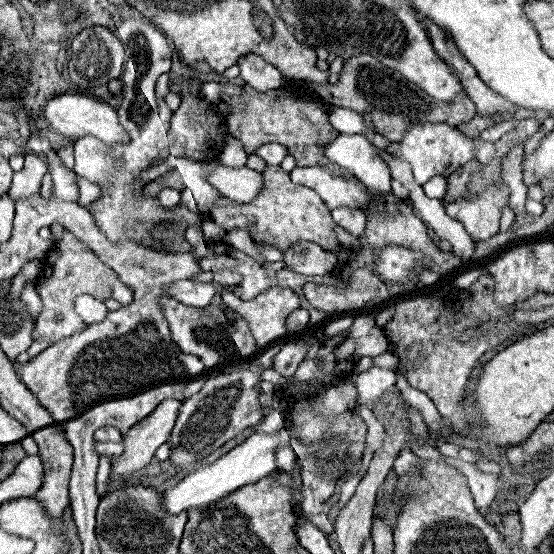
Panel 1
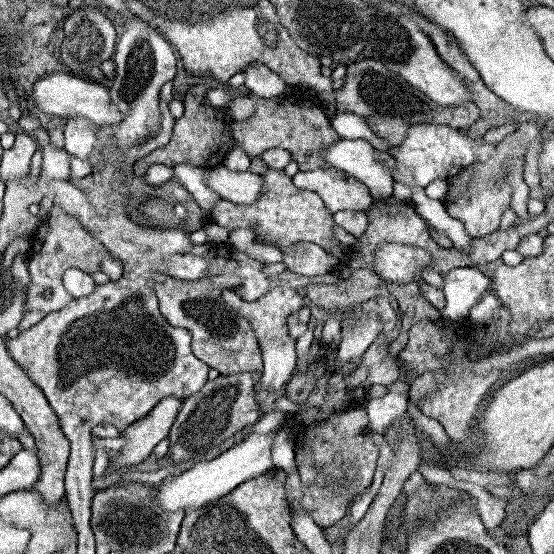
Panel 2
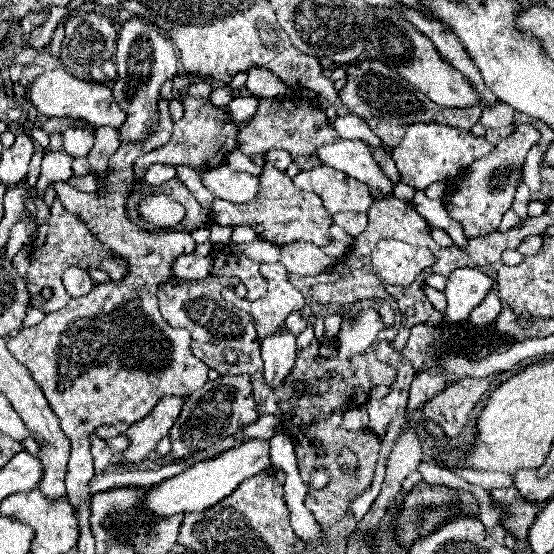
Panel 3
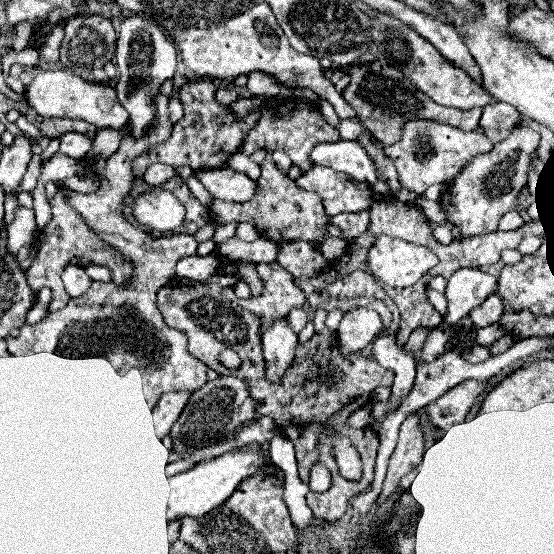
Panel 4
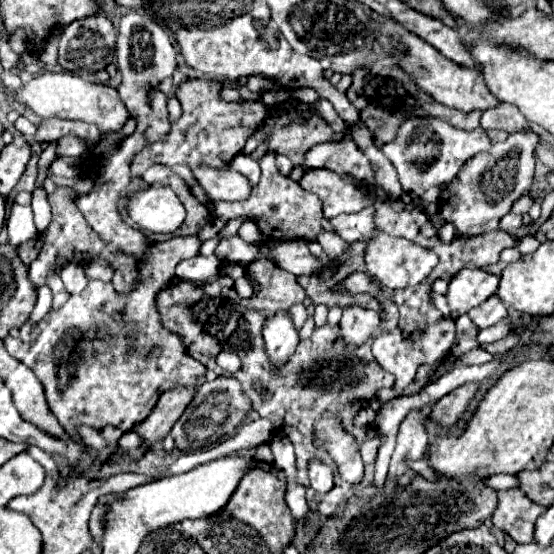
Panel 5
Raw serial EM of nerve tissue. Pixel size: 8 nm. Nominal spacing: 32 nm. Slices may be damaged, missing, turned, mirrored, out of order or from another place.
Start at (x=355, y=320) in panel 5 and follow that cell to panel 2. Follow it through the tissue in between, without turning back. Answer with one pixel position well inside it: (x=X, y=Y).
(x=354, y=342)

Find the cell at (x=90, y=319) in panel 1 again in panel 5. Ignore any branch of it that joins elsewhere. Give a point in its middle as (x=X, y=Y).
(x=73, y=276)

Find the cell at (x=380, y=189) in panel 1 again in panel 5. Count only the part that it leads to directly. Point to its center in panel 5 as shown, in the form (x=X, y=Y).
(x=341, y=157)

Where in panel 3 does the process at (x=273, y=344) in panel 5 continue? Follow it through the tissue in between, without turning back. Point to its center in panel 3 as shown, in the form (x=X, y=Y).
(x=279, y=349)

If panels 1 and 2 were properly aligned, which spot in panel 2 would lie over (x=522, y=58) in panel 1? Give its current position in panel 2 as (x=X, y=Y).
(x=525, y=62)

